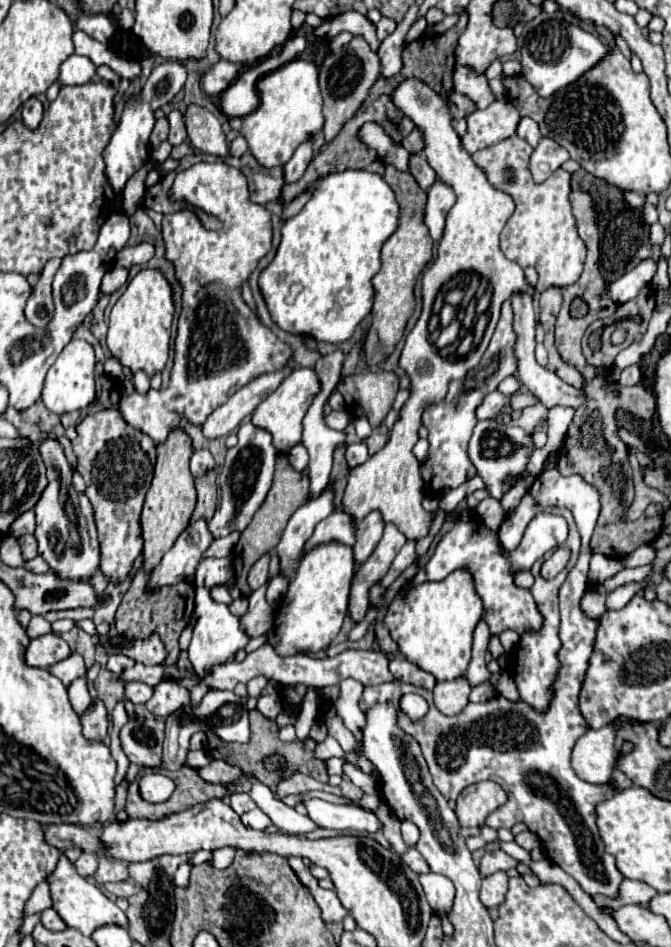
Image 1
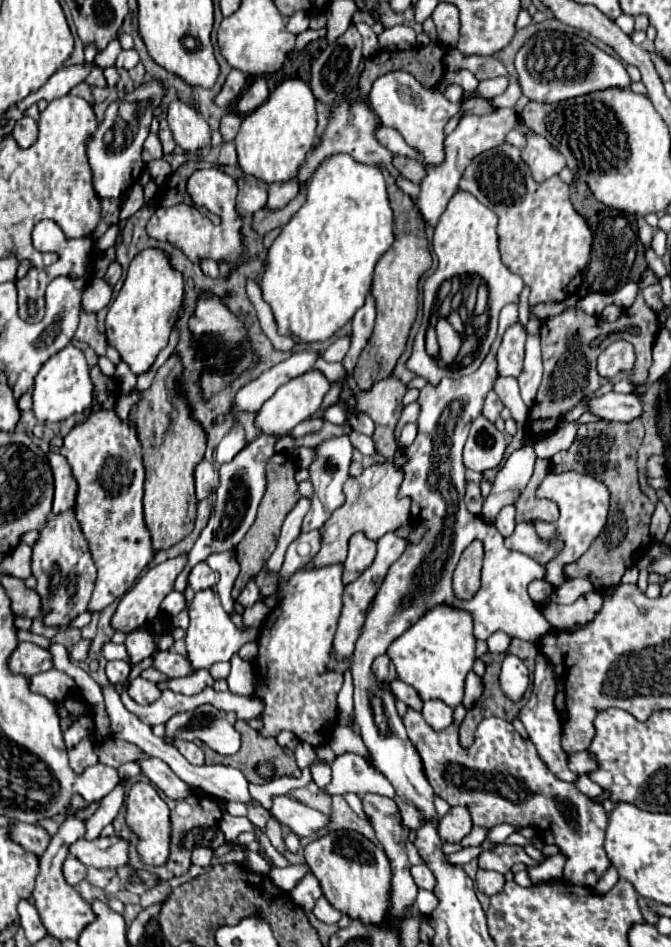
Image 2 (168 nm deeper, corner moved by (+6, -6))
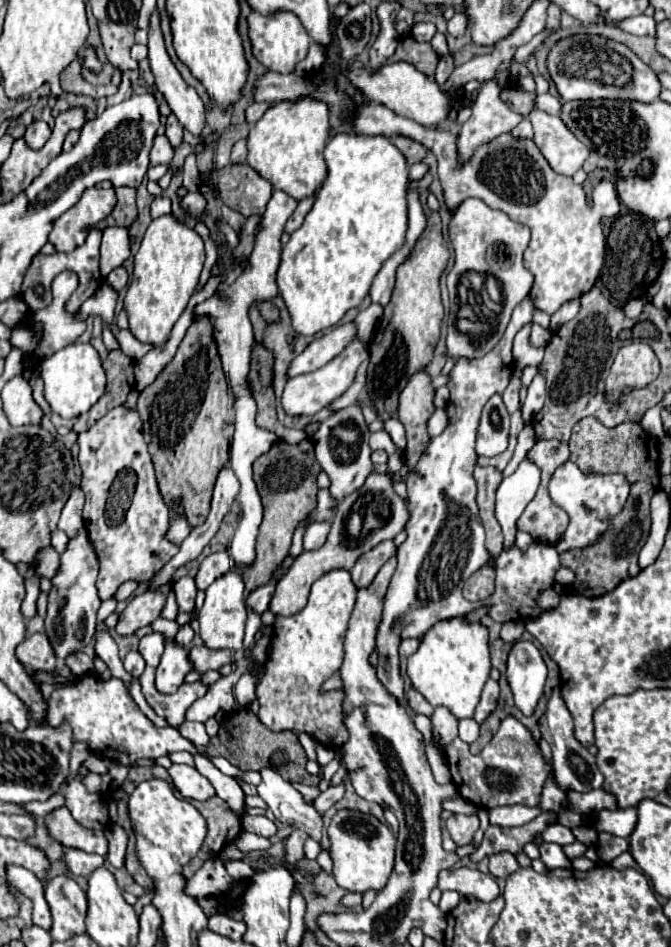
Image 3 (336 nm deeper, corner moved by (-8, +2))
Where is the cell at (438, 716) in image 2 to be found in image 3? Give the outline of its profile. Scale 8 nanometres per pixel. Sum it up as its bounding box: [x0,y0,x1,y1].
[431,706,457,744]

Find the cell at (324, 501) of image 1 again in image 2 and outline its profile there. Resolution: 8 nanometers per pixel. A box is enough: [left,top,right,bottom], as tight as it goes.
[303,436,353,532]

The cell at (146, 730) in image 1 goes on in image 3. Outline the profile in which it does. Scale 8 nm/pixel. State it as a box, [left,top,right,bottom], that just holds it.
[169,764,215,800]

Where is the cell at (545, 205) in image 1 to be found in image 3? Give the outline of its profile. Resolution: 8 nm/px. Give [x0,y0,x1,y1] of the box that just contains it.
[253,70,605,314]

